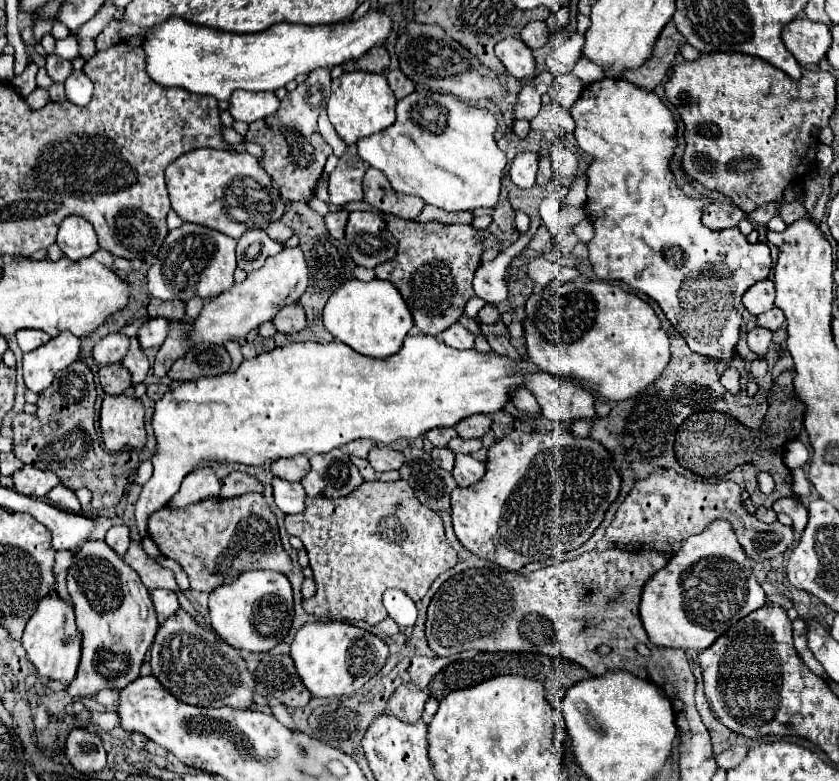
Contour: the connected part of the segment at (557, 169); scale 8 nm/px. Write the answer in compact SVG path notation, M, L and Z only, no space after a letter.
M551 142L551 160L553 160L553 178L573 178L577 174L577 158L575 154L561 142Z

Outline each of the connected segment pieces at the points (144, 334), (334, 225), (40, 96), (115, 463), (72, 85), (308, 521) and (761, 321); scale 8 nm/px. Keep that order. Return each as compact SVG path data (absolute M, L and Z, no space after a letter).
M151 318L147 324L143 324L139 328L139 342L141 342L141 348L159 348L165 338L167 338L167 320L165 318Z
M329 212L325 216L325 226L327 226L327 230L329 230L329 234L333 238L337 238L337 240L343 238L345 224L347 224L347 216L349 216L347 212Z
M37 88L33 94L29 94L29 98L25 98L27 106L31 106L31 110L39 110L49 102L49 92Z
M77 360L53 378L51 386L41 392L35 414L17 414L13 420L13 454L23 464L51 470L67 488L89 488L93 506L117 506L125 484L139 466L135 450L113 454L101 448L95 428L95 382L91 368Z
M73 72L65 80L65 94L67 94L67 100L71 100L73 104L85 106L85 104L91 102L93 84L91 84L91 80L83 72Z
M405 480L397 482L363 482L353 494L345 498L309 498L305 500L305 510L301 514L285 516L285 528L291 536L297 536L305 544L309 554L309 566L317 584L313 598L303 602L307 614L325 620L343 620L351 624L377 626L385 620L387 610L383 606L383 592L389 588L399 588L413 602L419 602L435 582L435 578L457 564L457 552L449 544L443 532L443 520L439 514L423 506L411 486Z
M769 310L769 312L761 314L761 316L757 316L755 326L765 326L767 330L775 332L783 324L783 320L785 320L785 316L783 316L781 310Z

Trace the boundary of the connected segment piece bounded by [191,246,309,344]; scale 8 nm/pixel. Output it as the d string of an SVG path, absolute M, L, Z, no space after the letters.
M285 246L279 254L269 256L261 268L249 272L245 282L233 284L221 296L207 300L201 310L201 316L193 320L191 340L195 344L199 342L223 344L227 340L239 340L247 336L259 324L269 322L283 306L295 304L307 288L307 278L309 274L307 274L307 262L303 250L299 246L295 248Z

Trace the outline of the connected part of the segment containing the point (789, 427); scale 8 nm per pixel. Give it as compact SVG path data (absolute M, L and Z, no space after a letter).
M795 370L775 378L769 390L769 410L759 430L741 426L733 416L721 412L697 412L689 416L677 430L675 456L683 468L699 476L725 476L737 466L753 466L755 472L765 470L775 478L775 500L791 496L791 470L783 462L783 446L803 428L805 404L799 400L793 386Z

